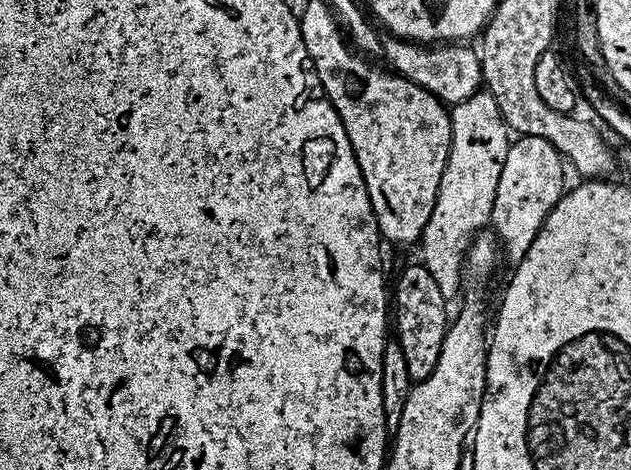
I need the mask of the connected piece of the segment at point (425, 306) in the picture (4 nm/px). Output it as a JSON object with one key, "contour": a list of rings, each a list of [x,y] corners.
{"contour":[[[423,264],[409,266],[397,278],[397,291],[391,294],[391,314],[397,317],[397,334],[395,341],[403,348],[403,356],[407,359],[407,372],[416,384],[427,380],[431,372],[435,372],[435,364],[439,364],[439,352],[443,348],[445,332],[449,329],[451,314],[445,311],[447,299],[439,292],[439,284],[435,284],[435,276],[427,272]]]}

